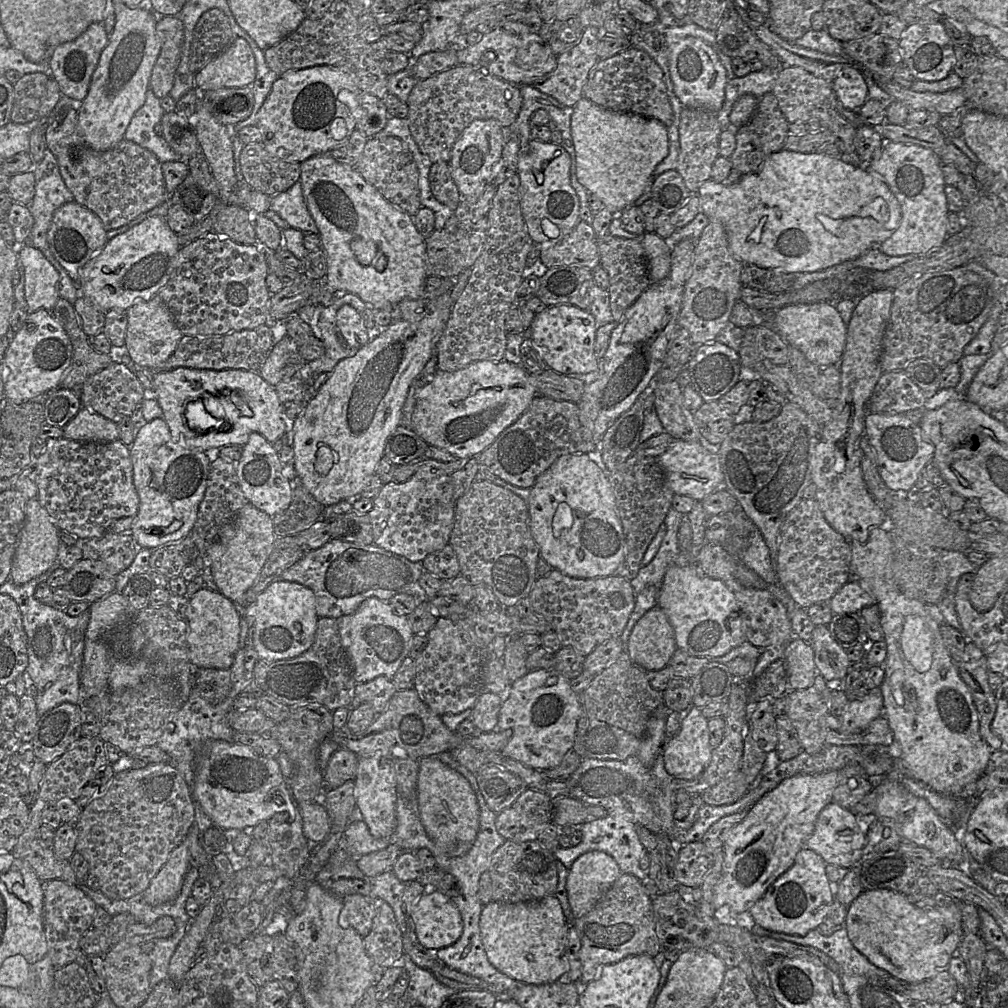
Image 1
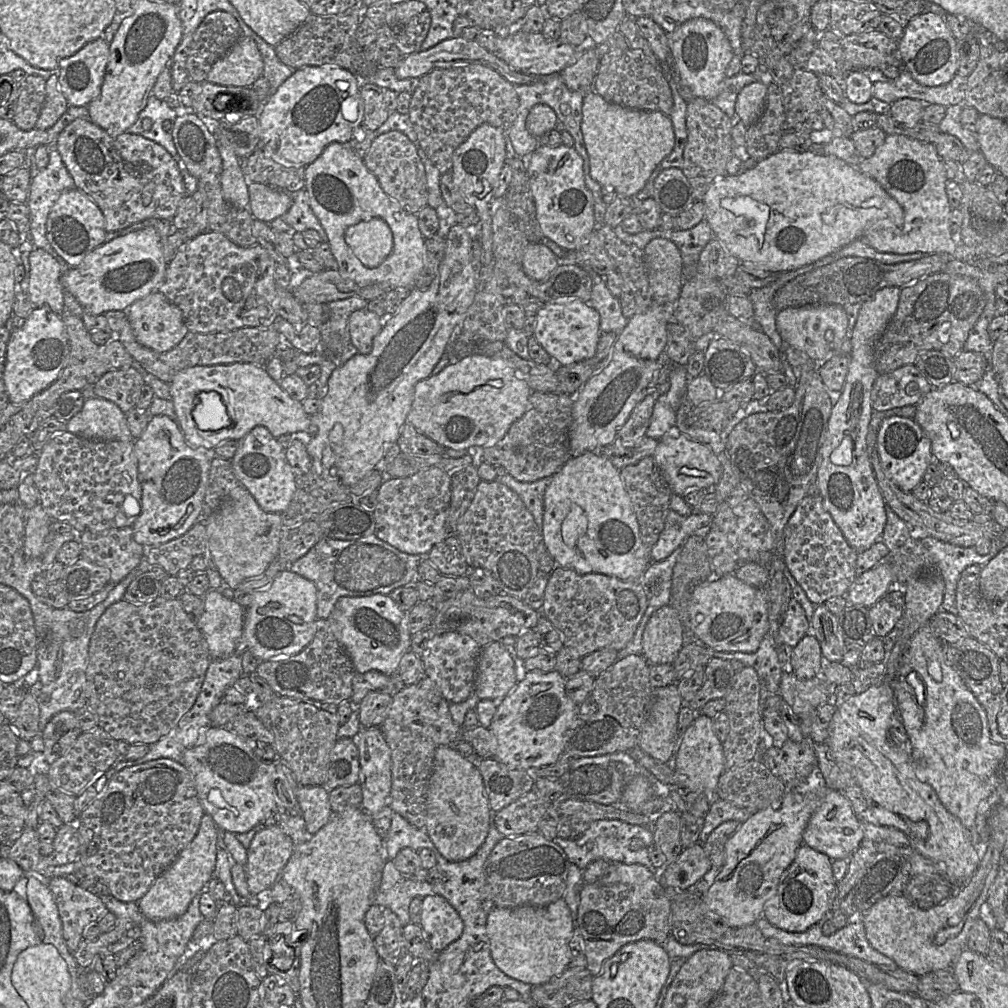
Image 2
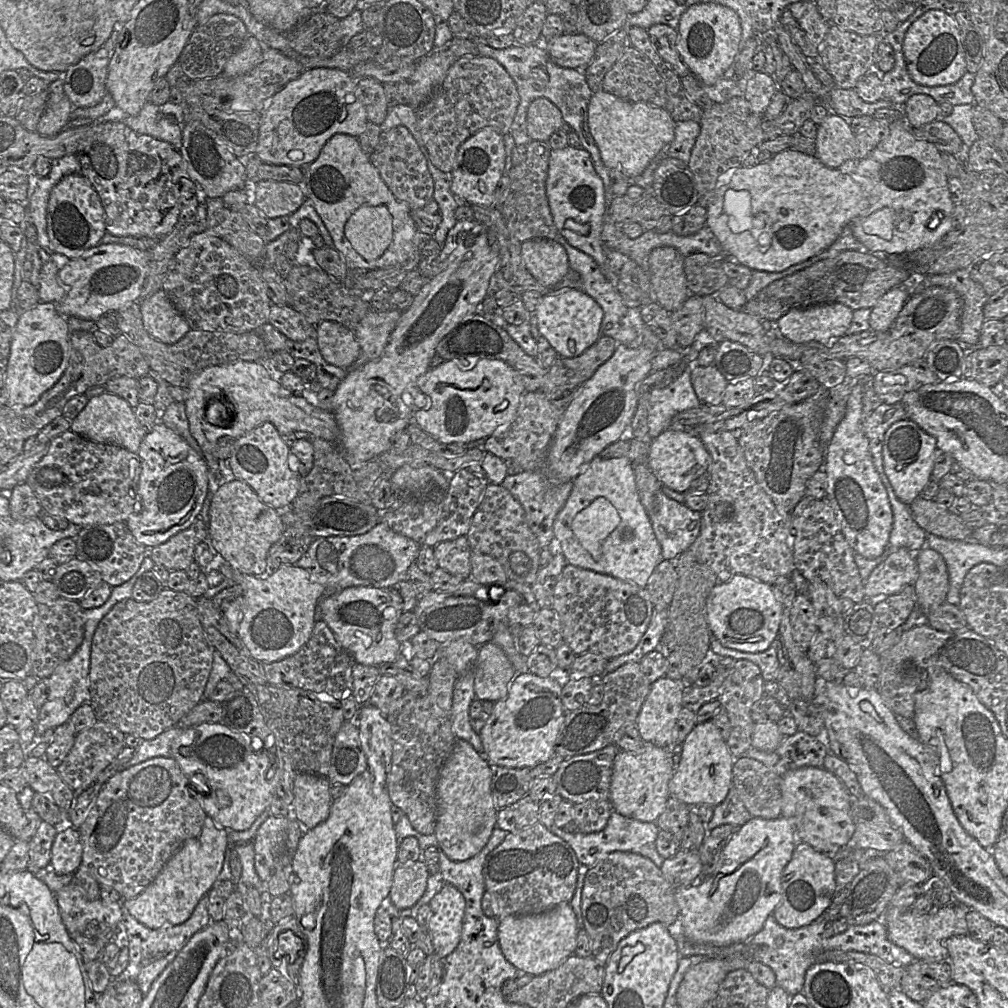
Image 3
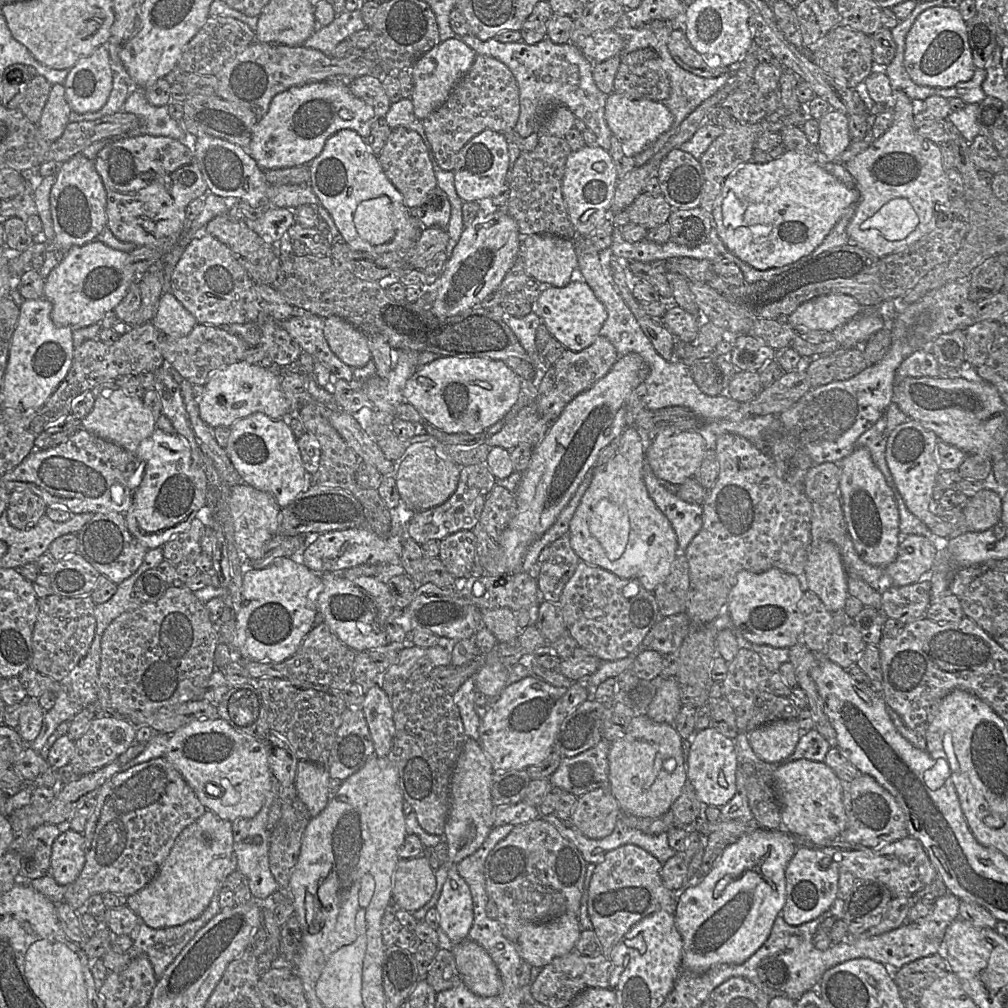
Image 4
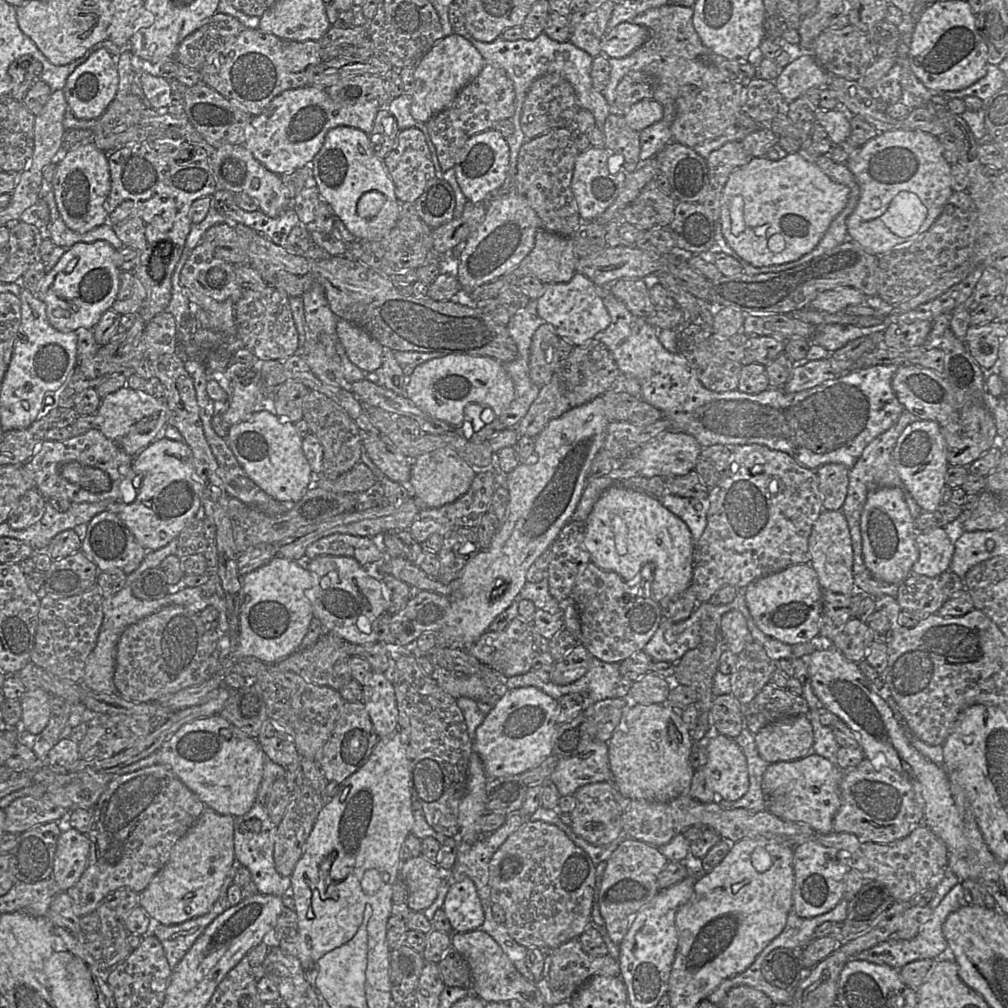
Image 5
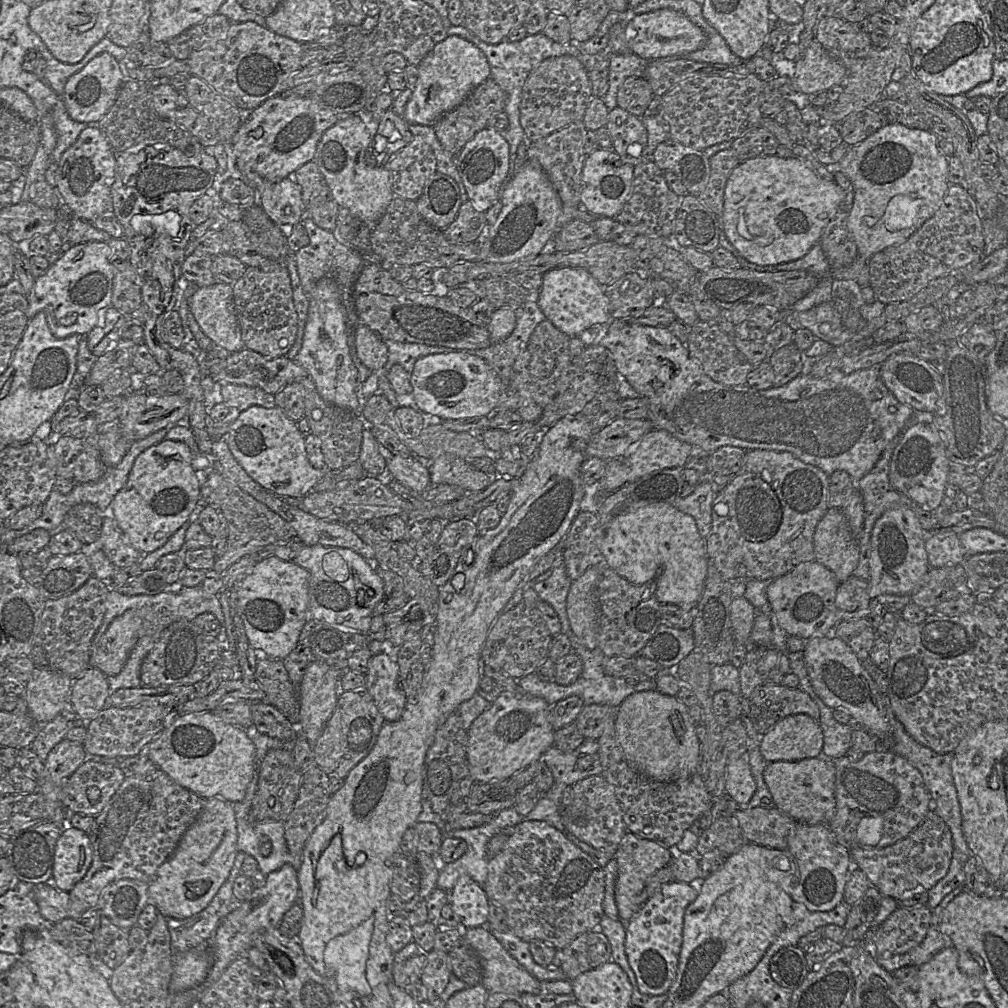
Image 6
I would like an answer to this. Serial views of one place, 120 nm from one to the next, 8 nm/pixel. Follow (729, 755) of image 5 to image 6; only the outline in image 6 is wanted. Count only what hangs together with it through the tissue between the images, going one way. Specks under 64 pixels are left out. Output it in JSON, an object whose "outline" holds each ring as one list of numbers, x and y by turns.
{"outline":[[747,753,730,761,726,768,725,795,740,805,750,801,755,789]]}

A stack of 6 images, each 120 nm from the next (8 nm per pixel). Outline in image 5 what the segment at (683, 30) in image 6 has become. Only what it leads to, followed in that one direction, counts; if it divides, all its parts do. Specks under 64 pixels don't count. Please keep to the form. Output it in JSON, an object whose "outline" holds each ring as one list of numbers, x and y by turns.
{"outline":[[622,22,608,31,603,38,602,54,611,58,630,55,650,36,648,28,632,22]]}

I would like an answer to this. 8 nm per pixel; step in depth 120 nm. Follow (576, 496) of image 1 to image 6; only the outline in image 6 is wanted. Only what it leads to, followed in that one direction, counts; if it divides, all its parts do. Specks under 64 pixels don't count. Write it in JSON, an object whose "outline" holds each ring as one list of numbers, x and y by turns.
{"outline":[[656,502,616,517,608,528,601,545,604,565,634,585,654,581,654,595,662,603,697,604,707,578,705,539,700,535,695,519,668,502]]}

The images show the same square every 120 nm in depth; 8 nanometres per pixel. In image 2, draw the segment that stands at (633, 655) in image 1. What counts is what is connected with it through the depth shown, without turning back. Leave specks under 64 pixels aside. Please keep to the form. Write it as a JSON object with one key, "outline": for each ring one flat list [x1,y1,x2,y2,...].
{"outline":[[670,605,658,608,650,617,642,637,642,653,649,665,672,664,683,646,683,625]]}

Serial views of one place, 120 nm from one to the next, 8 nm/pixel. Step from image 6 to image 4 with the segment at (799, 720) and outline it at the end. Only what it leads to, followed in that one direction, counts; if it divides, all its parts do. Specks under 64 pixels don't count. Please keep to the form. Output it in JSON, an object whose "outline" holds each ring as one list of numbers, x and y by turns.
{"outline":[[796,719,776,720,749,732,748,740,754,753,765,762,786,760,795,750,800,739]]}

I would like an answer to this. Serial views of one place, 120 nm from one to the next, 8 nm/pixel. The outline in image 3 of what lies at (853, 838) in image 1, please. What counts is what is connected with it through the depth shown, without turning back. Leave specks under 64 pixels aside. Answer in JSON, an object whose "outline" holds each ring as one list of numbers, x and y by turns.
{"outline":[[811,766,790,770,781,777,781,791,781,816,795,821,798,842,824,854,834,854,849,846,855,831,851,815,852,797,832,773,824,767]]}

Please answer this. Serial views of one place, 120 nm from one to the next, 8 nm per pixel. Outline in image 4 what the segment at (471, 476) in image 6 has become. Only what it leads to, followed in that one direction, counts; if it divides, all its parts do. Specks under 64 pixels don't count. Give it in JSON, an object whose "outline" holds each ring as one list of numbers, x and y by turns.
{"outline":[[424,447,404,458,395,477,401,504,408,512,428,510,443,504,455,492,461,467,442,450]]}

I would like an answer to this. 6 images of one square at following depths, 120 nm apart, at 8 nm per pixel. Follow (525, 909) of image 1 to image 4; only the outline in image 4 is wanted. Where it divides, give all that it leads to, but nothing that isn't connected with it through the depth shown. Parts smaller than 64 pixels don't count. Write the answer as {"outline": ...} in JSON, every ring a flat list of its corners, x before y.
{"outline":[[574,914,527,925,516,941,522,961,543,968,555,958,573,951,581,930,578,916]]}

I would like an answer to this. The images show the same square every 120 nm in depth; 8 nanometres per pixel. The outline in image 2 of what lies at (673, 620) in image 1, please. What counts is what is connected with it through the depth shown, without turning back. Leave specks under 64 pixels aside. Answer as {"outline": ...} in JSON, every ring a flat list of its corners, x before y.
{"outline":[[727,573,714,581,704,581,692,591,689,606,691,631,716,651,755,652,769,632,765,592]]}

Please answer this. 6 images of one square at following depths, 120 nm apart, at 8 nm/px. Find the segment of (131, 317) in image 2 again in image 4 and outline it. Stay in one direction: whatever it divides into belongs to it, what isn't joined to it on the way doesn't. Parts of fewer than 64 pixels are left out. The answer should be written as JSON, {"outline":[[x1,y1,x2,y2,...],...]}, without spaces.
{"outline":[[170,291,161,295,152,323,164,337,186,336,198,324]]}

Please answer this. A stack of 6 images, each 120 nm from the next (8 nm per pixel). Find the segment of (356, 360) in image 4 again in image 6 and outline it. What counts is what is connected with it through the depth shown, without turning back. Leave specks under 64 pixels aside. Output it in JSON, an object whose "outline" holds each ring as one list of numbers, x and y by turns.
{"outline":[[357,322,354,329,356,354,363,365,371,371,385,366,388,349,384,340,366,325]]}

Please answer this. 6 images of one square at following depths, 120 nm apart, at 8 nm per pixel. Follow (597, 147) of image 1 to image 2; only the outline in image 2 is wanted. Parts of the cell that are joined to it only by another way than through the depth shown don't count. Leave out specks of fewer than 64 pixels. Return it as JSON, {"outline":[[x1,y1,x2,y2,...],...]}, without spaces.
{"outline":[[592,89,585,92,581,131,589,159,590,176,601,187,612,186,618,196,633,197,657,165,672,151,675,135,670,116,607,102]]}

